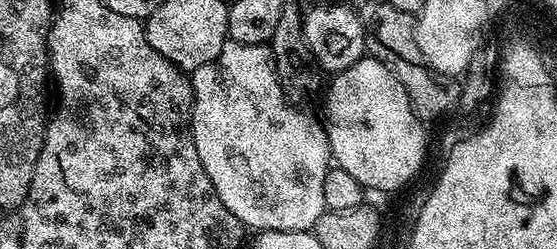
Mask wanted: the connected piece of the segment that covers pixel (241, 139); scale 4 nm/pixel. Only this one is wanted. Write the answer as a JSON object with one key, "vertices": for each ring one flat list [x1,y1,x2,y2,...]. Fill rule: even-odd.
{"vertices":[[228,40,224,44,220,56,216,56,216,60,192,71,192,85,194,88,194,109,190,112,190,128,194,135,196,152,200,156,200,164,204,164,204,172,208,172,208,180,212,180,212,188,216,188,216,196,220,196,224,208,228,208,228,212,232,212,232,216,241,220,243,227,250,229,251,226,251,231,254,232,264,230,313,231,316,220,327,211,324,204,324,176,332,165,330,141,326,135,325,125,319,119,317,122,312,115,305,114,302,108,288,101,278,82,278,74,274,70,274,53,270,50,269,45,240,44]]}

